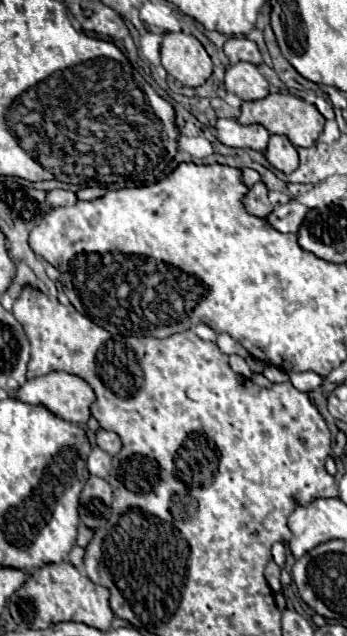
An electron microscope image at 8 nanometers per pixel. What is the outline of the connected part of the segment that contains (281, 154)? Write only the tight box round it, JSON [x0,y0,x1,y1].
[264,135,298,173]

